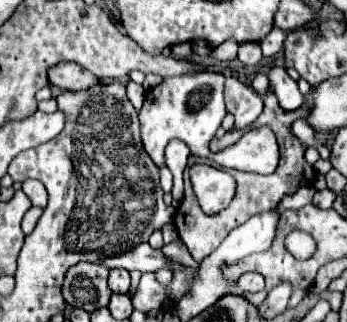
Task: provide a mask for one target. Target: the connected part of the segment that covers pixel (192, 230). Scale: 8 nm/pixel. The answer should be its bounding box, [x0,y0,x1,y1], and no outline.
[175,92,313,262]

